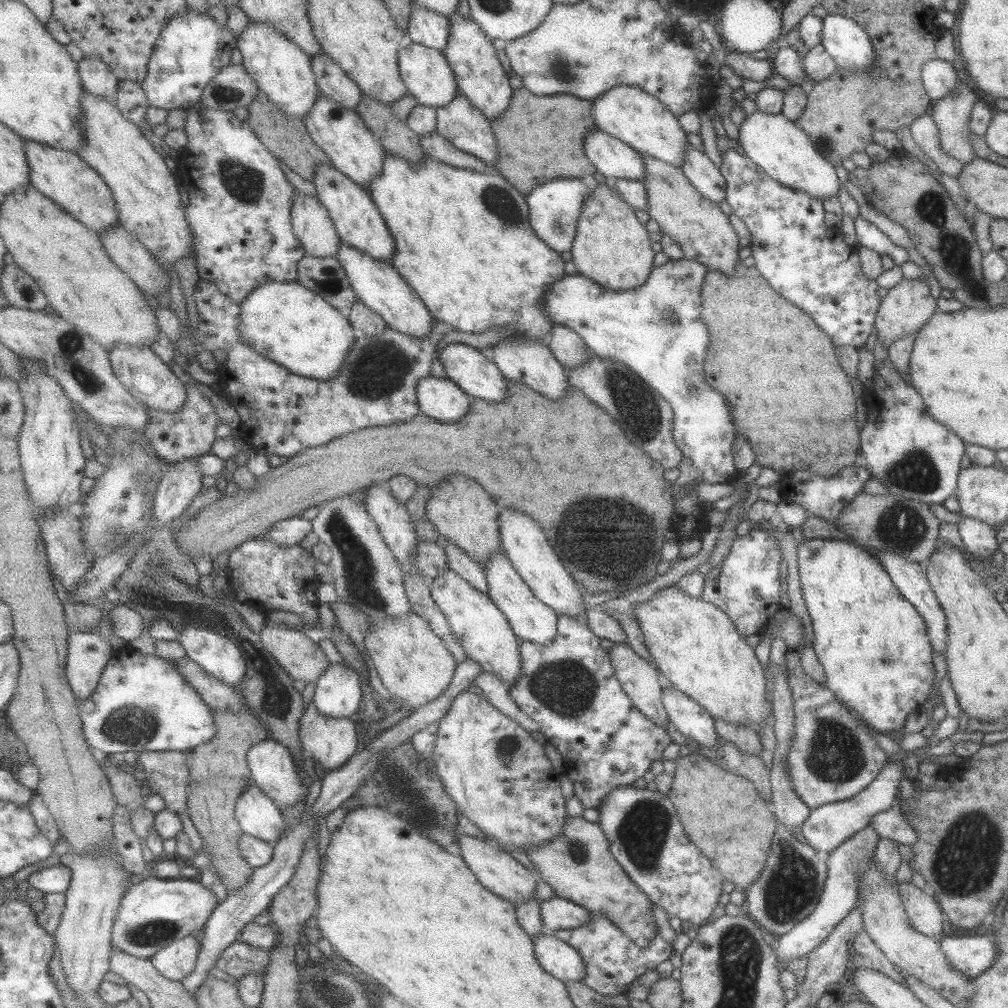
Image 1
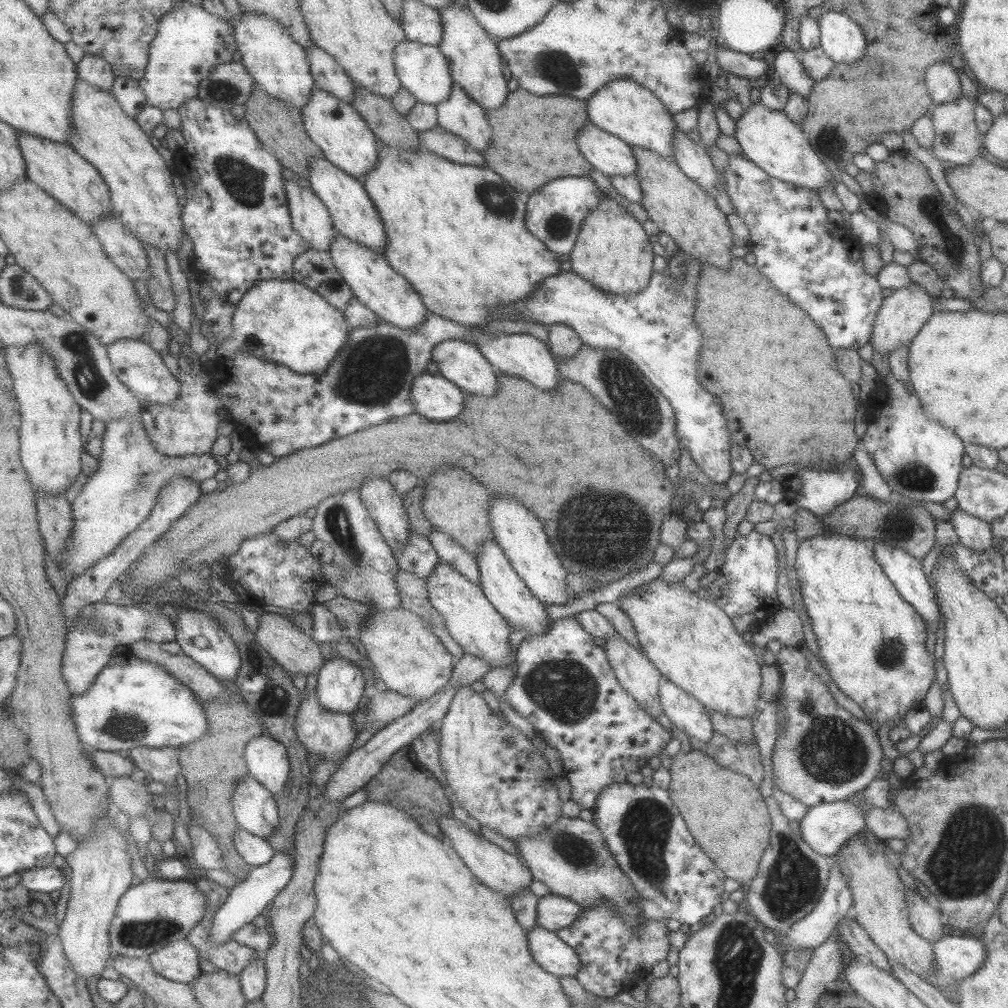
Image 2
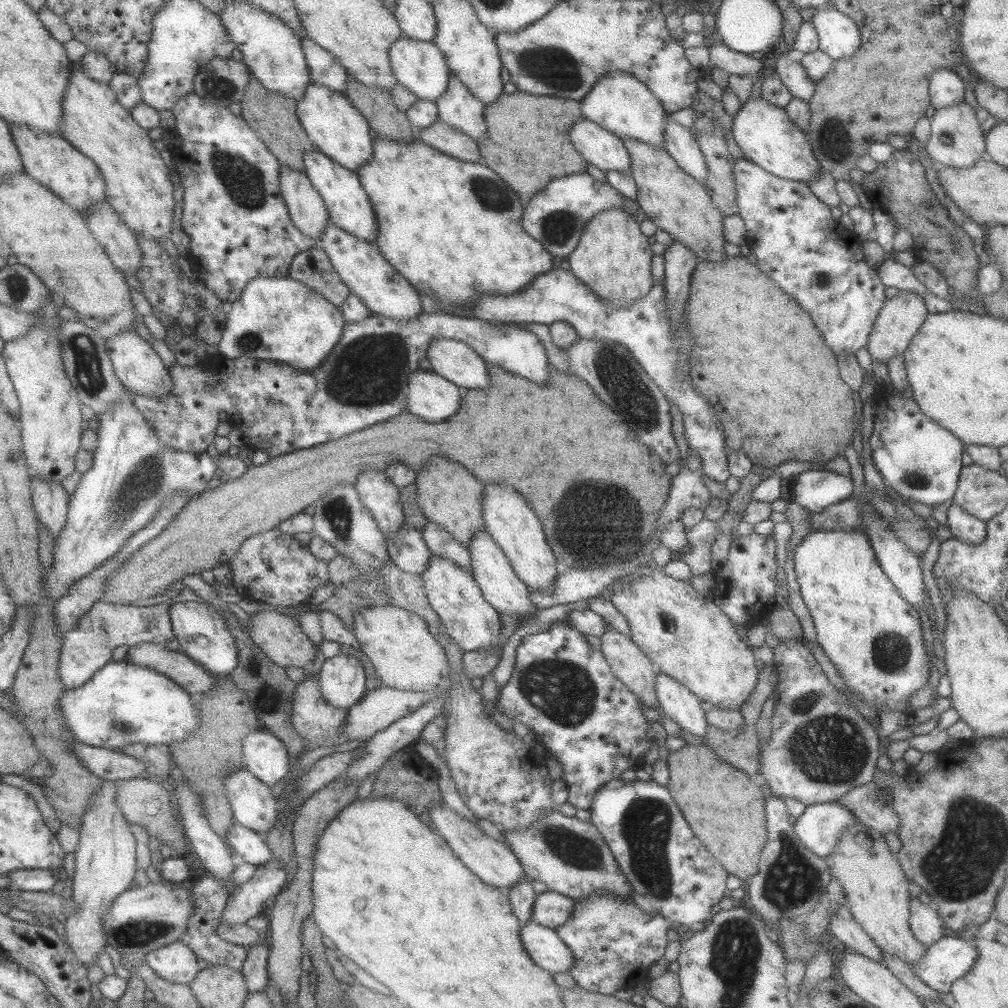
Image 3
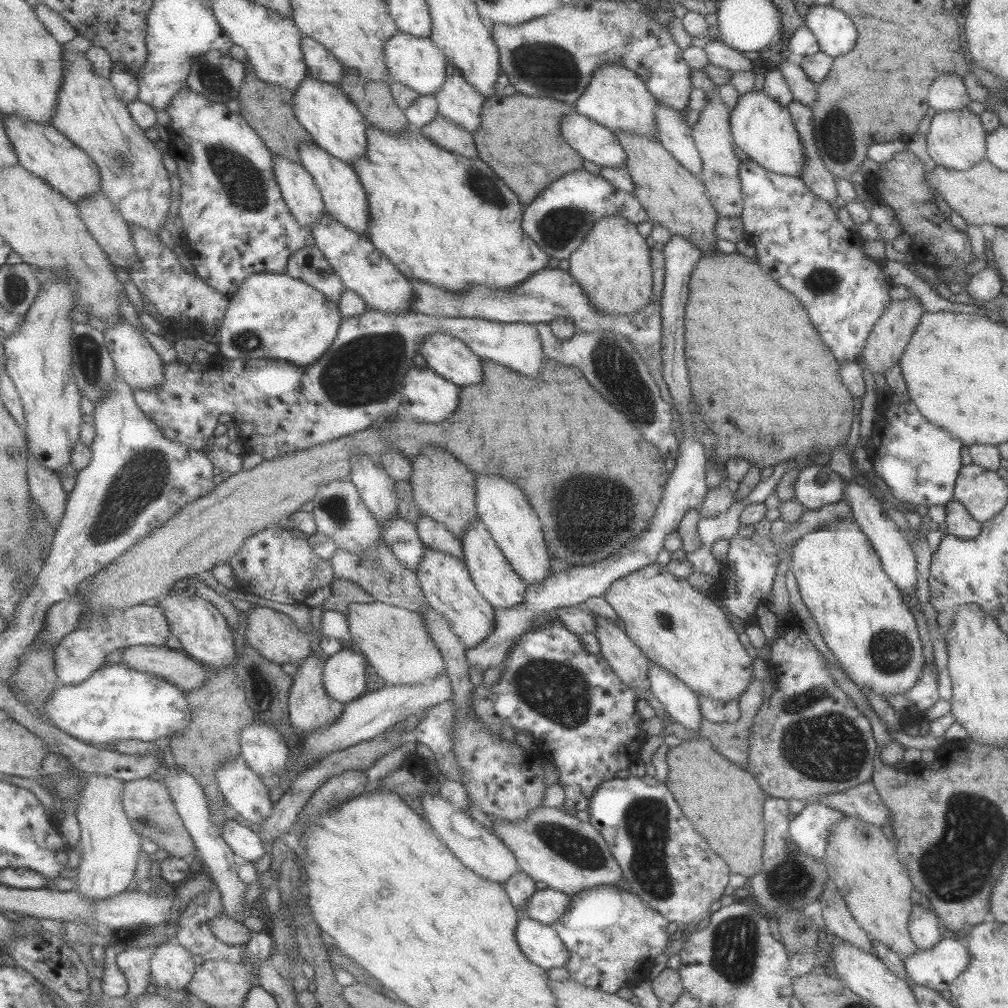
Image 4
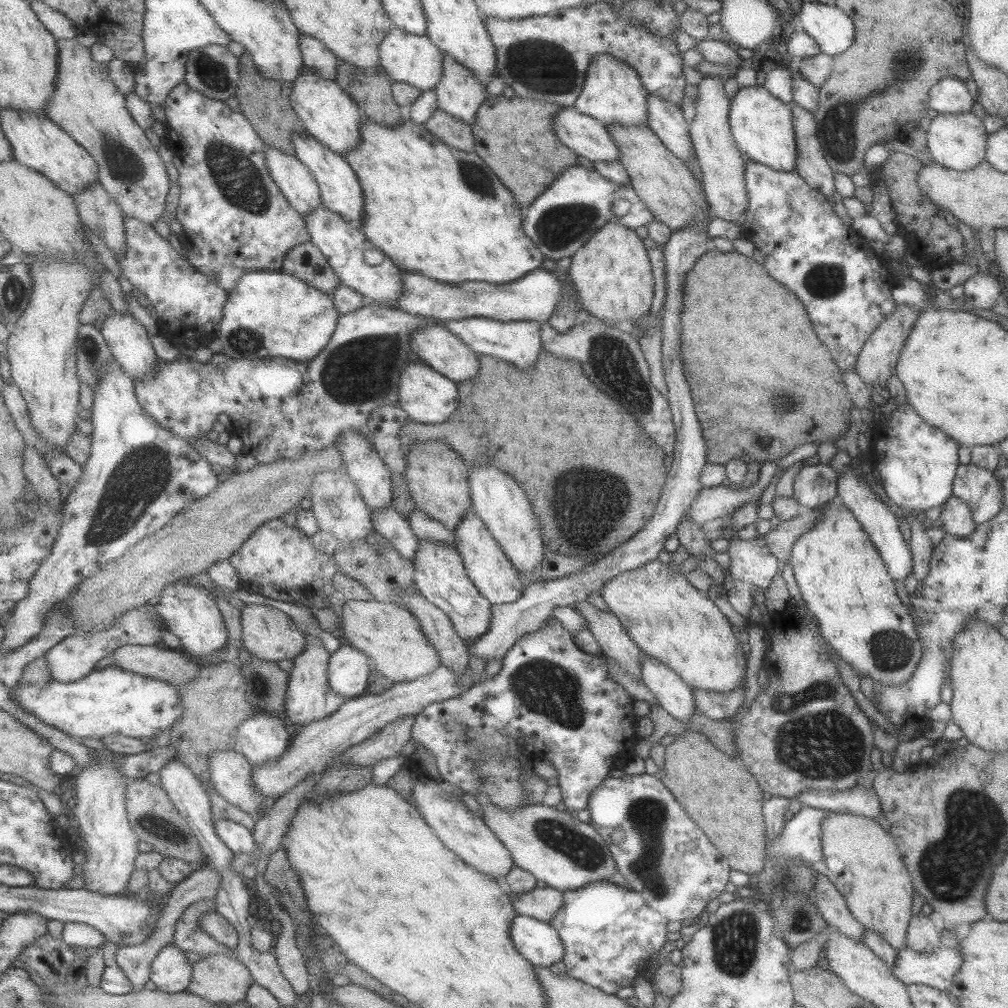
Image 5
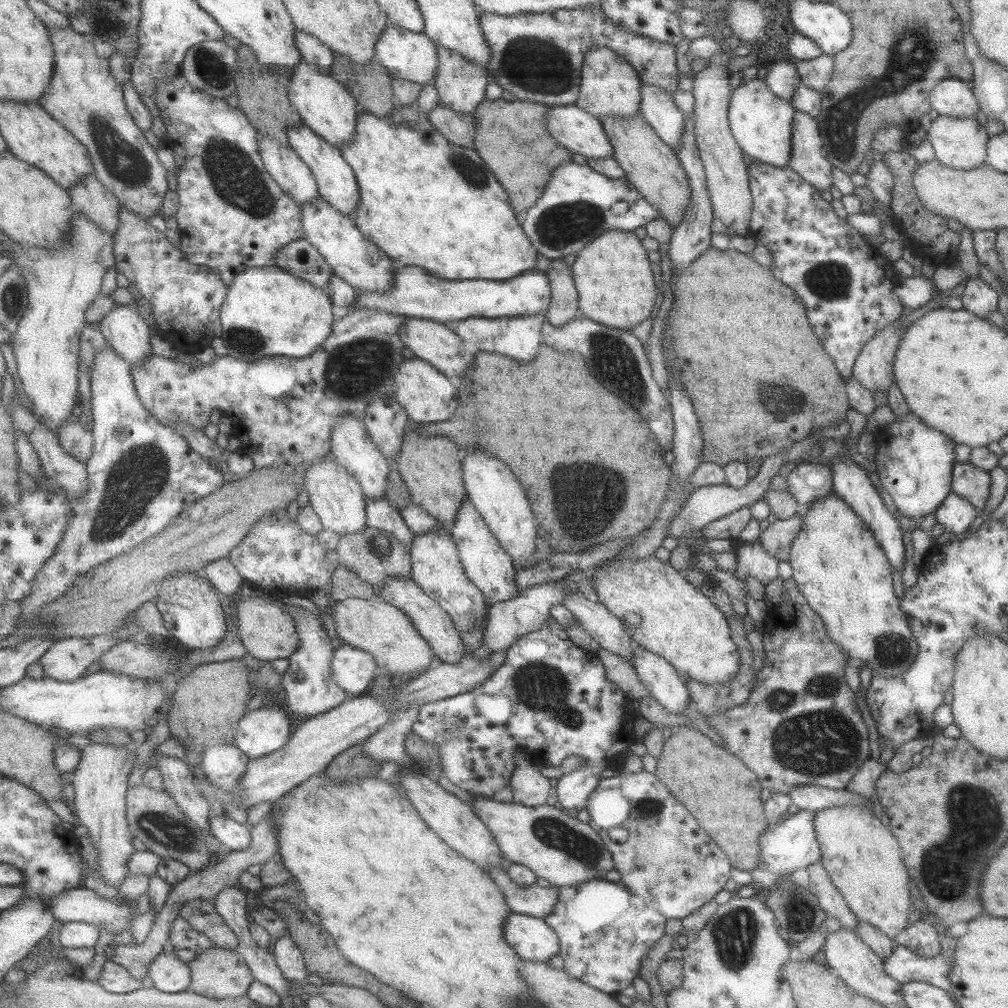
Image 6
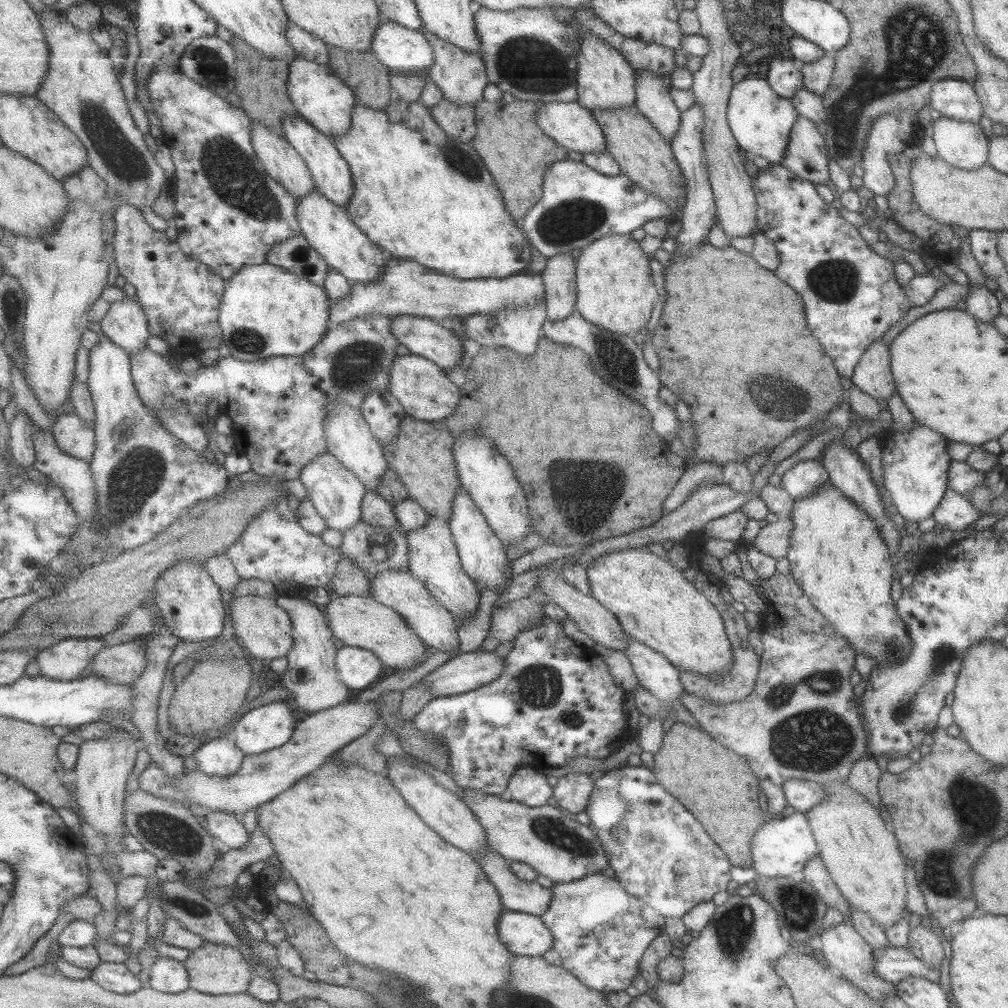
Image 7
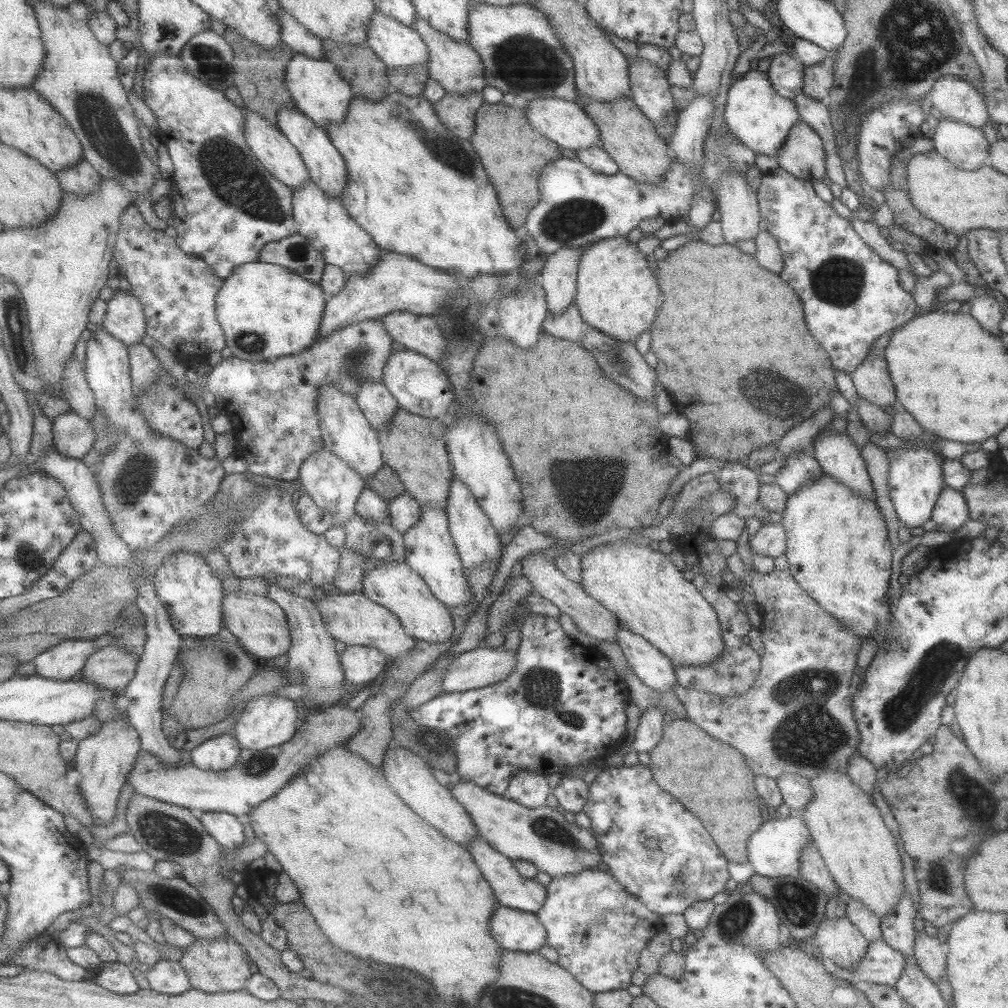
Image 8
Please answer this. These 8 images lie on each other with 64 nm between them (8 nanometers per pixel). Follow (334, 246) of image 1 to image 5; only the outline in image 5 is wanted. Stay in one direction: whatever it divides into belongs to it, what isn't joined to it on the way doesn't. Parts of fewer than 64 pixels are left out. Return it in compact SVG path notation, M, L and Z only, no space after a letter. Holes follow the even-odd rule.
M268 146L266 161L271 176L304 218L323 203L322 190L313 172L296 154L292 155Z

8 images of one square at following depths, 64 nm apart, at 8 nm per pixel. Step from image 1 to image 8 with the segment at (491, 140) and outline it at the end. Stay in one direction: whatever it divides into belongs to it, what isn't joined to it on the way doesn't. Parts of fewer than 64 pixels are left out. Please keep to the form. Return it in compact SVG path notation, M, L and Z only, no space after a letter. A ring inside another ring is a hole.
M420 16L414 20L412 26L419 31L419 34L423 35L423 40L428 44L430 50L430 61L428 62L430 76L438 80L447 92L464 95L471 91L482 91L488 85L486 66L482 55L468 42L451 38L451 35L437 30L434 26L431 26L430 22L427 22L427 19Z

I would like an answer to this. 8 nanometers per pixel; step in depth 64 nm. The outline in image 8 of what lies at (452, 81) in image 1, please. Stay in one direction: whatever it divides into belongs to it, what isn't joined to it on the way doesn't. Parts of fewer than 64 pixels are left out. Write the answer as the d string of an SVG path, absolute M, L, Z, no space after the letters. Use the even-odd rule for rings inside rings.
M379 10L373 13L367 46L371 47L388 66L413 66L421 63L428 64L430 61L430 50L423 40L423 35L419 34L413 26L407 26L399 19Z

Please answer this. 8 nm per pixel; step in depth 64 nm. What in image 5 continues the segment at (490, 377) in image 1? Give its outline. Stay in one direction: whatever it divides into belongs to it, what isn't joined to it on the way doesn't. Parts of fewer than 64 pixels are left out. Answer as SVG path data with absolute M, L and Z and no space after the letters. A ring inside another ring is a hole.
M425 325L412 334L412 352L441 374L458 384L473 380L479 374L480 360L477 354L459 335L453 334L445 325Z

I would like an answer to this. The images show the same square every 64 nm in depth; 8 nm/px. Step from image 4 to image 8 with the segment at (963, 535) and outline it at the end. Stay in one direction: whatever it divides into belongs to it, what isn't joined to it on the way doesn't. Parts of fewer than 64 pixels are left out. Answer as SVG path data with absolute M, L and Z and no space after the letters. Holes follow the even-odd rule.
M943 487L933 505L930 518L935 524L954 532L969 520L963 495L954 488Z

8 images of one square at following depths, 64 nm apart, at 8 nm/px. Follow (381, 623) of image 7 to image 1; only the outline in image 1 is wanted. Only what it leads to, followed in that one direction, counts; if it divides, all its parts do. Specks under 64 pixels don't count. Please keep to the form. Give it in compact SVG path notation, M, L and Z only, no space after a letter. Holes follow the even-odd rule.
M411 611L401 618L389 618L383 628L366 637L367 650L383 686L391 696L407 701L412 709L434 701L452 683L458 663L446 642L431 629L425 618Z

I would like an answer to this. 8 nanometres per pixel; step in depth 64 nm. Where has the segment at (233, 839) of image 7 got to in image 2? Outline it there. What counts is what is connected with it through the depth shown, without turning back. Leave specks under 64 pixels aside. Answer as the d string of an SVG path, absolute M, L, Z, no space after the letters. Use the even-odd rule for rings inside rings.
M243 827L236 830L234 843L242 857L253 868L267 865L278 853L266 838L253 834Z

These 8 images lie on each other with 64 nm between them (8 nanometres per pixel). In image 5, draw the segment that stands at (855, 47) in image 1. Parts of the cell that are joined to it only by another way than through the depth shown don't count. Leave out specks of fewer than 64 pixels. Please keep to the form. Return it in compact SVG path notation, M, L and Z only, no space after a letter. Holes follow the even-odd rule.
M802 1L796 14L798 26L830 57L847 50L854 39L855 29L851 18L837 5Z

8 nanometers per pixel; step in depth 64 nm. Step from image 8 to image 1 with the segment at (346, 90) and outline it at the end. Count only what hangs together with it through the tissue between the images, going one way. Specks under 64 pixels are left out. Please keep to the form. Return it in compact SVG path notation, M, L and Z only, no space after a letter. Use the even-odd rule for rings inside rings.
M321 94L311 114L304 122L315 144L328 154L331 164L351 178L353 182L369 189L375 178L381 178L381 172L385 168L387 150L373 131L369 130L358 112L353 112L349 110L349 107L335 102L335 99Z

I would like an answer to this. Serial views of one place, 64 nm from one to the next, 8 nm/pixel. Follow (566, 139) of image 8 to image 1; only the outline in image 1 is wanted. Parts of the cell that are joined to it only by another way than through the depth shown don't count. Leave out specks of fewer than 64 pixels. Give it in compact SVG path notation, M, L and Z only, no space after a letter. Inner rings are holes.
M593 130L583 140L583 151L595 171L609 182L623 179L643 183L641 154L614 136Z

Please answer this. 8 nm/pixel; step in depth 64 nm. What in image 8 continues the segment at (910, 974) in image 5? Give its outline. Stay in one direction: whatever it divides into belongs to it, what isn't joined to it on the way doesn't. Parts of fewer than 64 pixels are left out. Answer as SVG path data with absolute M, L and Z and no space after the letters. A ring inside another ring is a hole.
M873 939L868 942L867 950L863 953L854 969L836 966L835 971L829 973L839 980L846 980L857 986L868 984L888 984L889 986L894 986L903 967L904 956L900 952L893 950L883 939Z

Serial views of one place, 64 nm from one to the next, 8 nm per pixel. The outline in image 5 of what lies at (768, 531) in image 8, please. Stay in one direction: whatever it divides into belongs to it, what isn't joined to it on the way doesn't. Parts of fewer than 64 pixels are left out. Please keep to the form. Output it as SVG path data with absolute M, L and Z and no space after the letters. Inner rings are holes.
M820 507L807 509L789 520L777 521L770 527L769 532L764 534L764 541L768 549L780 563L787 562L793 542L800 534L811 528L819 515Z

